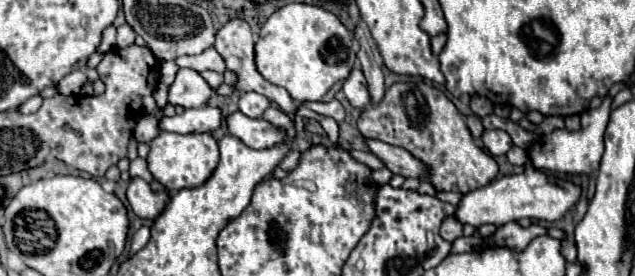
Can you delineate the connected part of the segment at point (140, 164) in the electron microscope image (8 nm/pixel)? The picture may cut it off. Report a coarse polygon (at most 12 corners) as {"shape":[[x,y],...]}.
{"shape":[[136,157],[130,163],[130,177],[152,181],[146,159]]}

